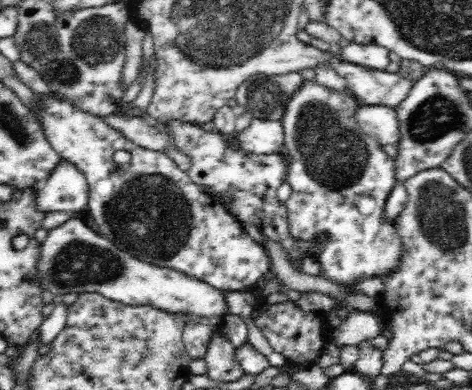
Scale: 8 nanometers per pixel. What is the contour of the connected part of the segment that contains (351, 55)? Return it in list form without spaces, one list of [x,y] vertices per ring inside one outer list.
[[[347,44],[341,48],[341,56],[336,56],[340,62],[357,64],[371,69],[386,71],[390,64],[390,52],[379,45]]]

